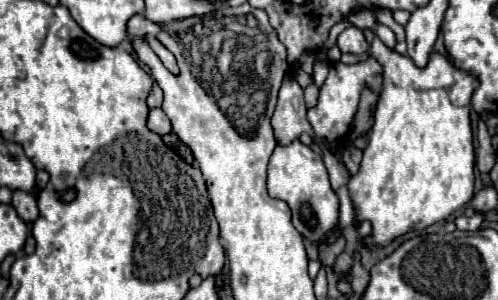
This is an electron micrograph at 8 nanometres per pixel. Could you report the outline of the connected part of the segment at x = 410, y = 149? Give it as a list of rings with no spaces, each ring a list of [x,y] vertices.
[[[380,38],[372,40],[370,54],[384,70],[384,88],[360,170],[350,178],[348,190],[358,210],[358,222],[372,222],[372,234],[366,242],[386,246],[396,236],[422,230],[470,204],[474,196],[470,100],[478,78],[456,68],[440,52],[432,52],[428,64],[418,68],[410,56],[386,48]]]

